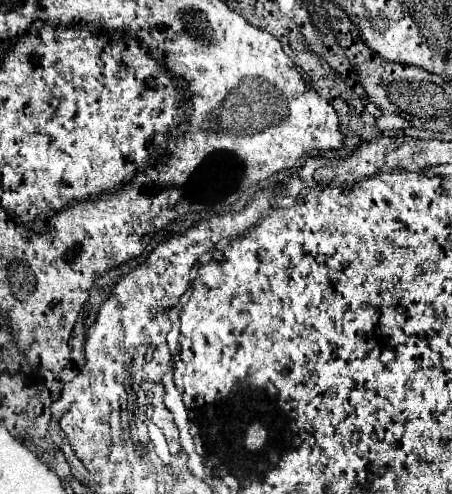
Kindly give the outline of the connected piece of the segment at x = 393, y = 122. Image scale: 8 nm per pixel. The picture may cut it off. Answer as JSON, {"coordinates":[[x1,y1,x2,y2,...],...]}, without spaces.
{"coordinates":[[382,115,376,123,378,123,378,127,380,127,382,131,396,131,396,129,408,127,407,120,398,117,398,115]]}

